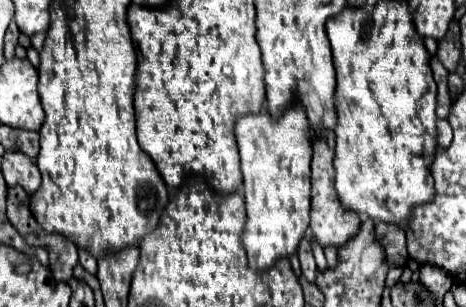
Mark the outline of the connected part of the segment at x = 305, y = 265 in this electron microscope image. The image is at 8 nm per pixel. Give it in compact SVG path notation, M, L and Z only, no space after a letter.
M303 238L303 240L301 240L297 254L299 254L299 262L301 262L303 276L305 276L309 282L315 282L315 272L317 272L317 266L315 266L313 252L311 252L311 246L309 246L309 240L307 240L307 238Z

